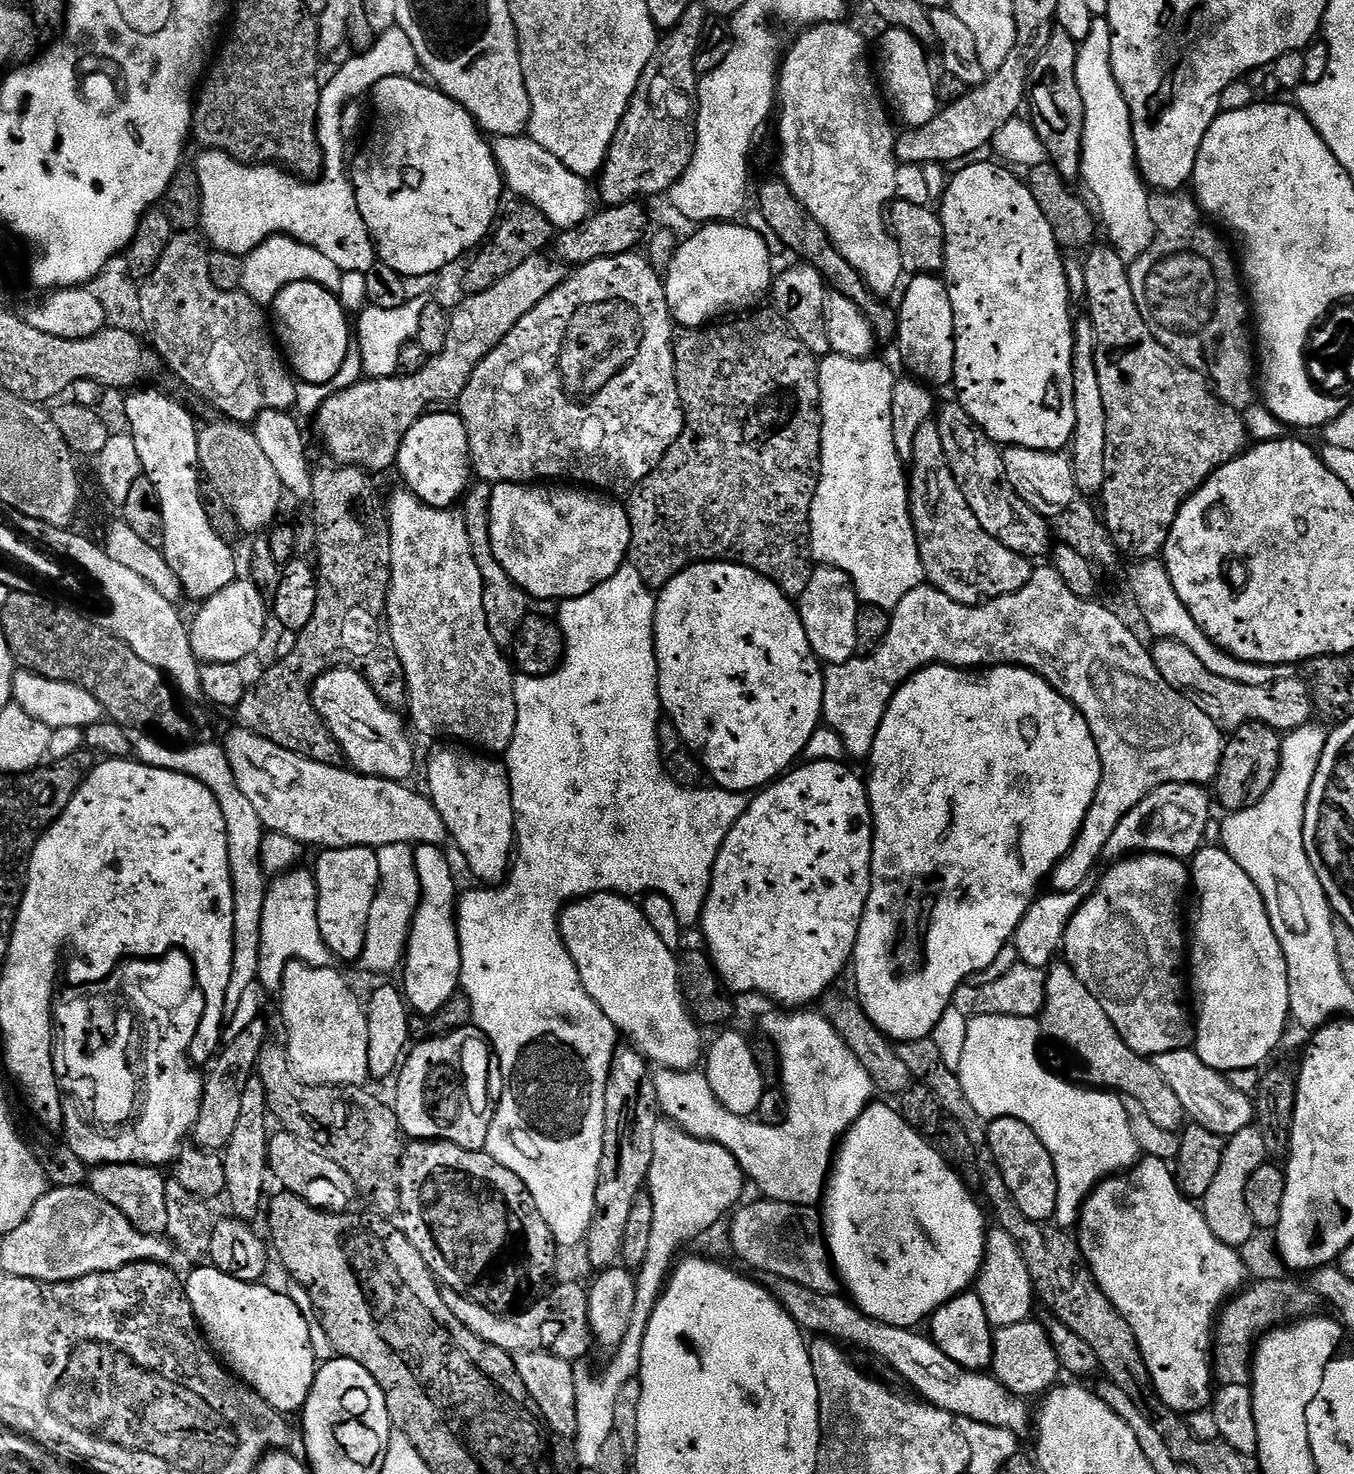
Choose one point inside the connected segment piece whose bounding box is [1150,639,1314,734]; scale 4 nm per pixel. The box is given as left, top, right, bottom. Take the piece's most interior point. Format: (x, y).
(1285, 704)

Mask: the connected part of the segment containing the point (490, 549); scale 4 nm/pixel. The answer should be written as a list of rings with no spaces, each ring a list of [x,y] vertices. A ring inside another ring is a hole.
[[[487,482],[473,483],[462,496],[462,515],[466,522],[466,538],[470,538],[470,554],[474,554],[474,562],[478,562],[478,574],[482,574],[484,609],[490,634],[499,648],[508,650],[516,640],[522,622],[530,614],[530,597],[512,581],[510,574],[506,574],[506,570],[502,570],[502,566],[494,558],[494,546],[490,542],[492,489],[493,485]]]

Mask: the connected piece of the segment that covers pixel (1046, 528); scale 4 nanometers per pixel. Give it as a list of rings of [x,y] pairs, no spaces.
[[[952,400],[943,407],[941,405],[937,409],[935,423],[950,472],[970,510],[981,523],[982,530],[1020,556],[1031,560],[1038,560],[1040,556],[1047,557],[1054,544],[1049,521],[1040,512],[1034,511],[1014,490],[1007,477],[999,445],[993,443],[959,401]]]

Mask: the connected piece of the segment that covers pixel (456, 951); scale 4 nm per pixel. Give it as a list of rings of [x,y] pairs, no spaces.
[[[418,844],[413,854],[420,879],[420,904],[408,932],[408,947],[404,950],[402,991],[409,1009],[421,1016],[435,1016],[460,988],[462,954],[456,929],[458,891],[452,877],[452,864],[444,851],[439,844]]]

